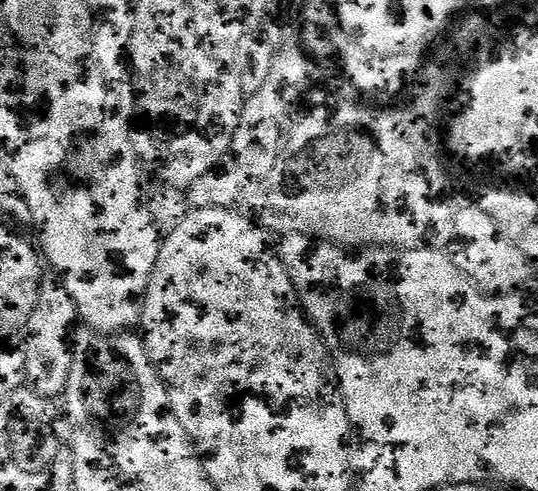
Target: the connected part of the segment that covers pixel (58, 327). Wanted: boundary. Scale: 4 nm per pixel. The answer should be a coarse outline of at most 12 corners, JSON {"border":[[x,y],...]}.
{"border":[[43,280],[25,322],[26,381],[58,399],[72,371],[76,303]]}

